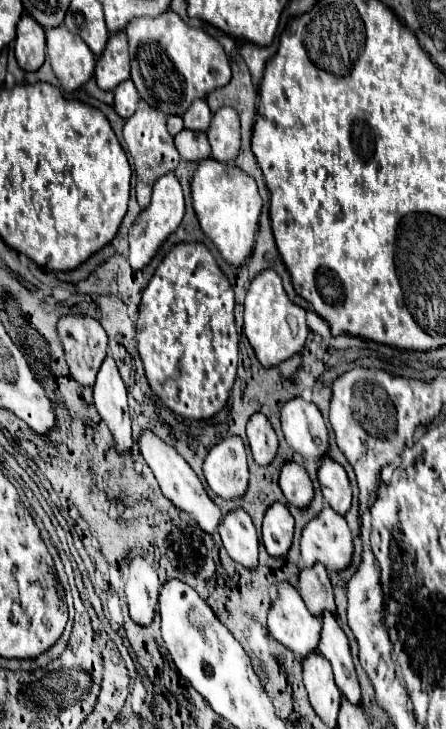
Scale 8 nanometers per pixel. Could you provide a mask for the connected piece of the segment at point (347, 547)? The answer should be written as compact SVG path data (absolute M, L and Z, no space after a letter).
M329 505L311 519L301 535L301 557L303 565L311 567L321 561L327 569L341 571L349 565L353 553L353 537L349 533L343 515L333 511Z

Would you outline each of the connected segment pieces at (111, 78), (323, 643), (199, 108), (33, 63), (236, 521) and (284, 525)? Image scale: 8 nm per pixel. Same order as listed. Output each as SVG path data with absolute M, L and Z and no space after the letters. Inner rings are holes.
M117 31L109 37L103 55L97 59L95 79L105 91L113 91L121 81L129 79L129 51L125 31Z
M329 611L321 615L321 623L323 623L323 629L321 629L321 639L319 639L319 651L327 661L331 661L335 683L341 689L341 693L351 703L359 703L361 691L359 691L359 681L355 675L355 665L351 659L347 635L339 627L337 617Z
M205 99L193 101L193 105L185 111L183 121L185 121L185 129L205 131L209 127L209 121L211 121L211 109L209 109L207 101Z
M23 15L17 23L15 55L23 71L37 71L45 61L45 33L29 15Z
M245 509L229 511L223 517L217 533L221 535L221 541L233 561L241 563L243 567L257 565L257 533Z
M273 503L263 519L263 545L269 555L285 557L293 541L293 515L281 503Z

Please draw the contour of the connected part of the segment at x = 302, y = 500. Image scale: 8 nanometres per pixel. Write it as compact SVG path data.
M287 461L281 467L279 487L281 487L283 495L287 497L287 501L299 509L307 507L313 499L313 483L311 483L307 471L293 461Z

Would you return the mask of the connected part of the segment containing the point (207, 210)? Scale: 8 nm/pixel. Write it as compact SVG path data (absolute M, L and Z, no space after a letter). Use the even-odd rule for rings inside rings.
M207 157L197 163L191 179L191 197L201 229L215 243L223 259L231 265L243 265L251 255L261 213L261 195L253 177L233 163L219 163L213 157Z

